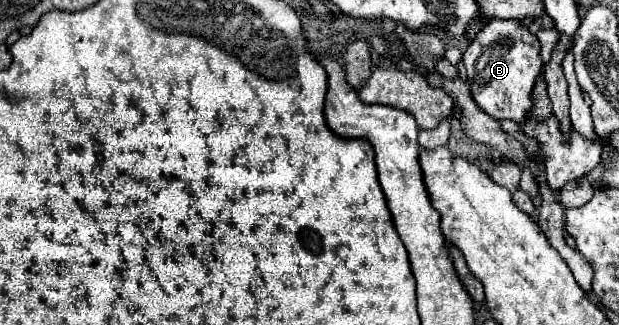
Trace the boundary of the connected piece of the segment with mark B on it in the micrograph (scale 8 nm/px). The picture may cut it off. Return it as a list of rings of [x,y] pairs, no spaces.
[[[490,19],[478,37],[468,45],[462,61],[468,71],[470,93],[480,109],[498,121],[526,121],[526,115],[532,107],[532,85],[542,71],[540,43],[536,35],[530,35],[528,29],[520,25],[520,21]]]

